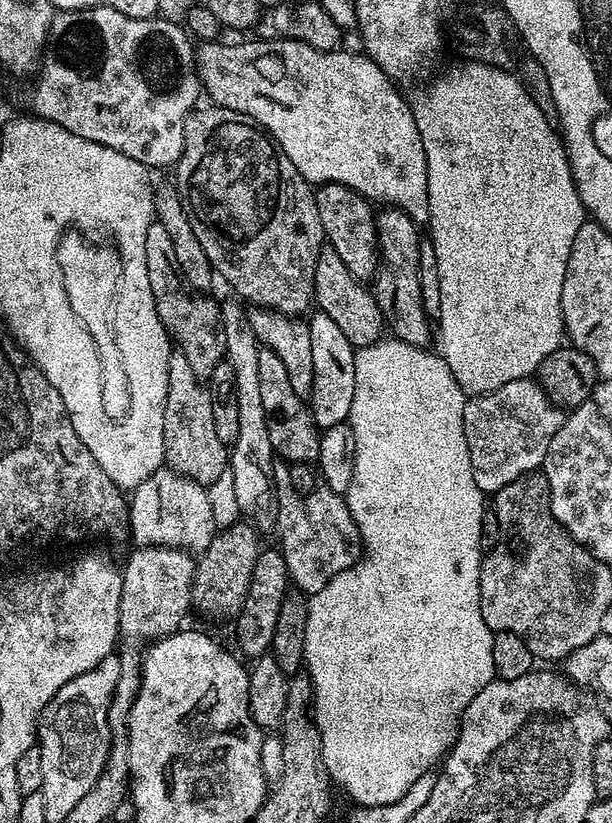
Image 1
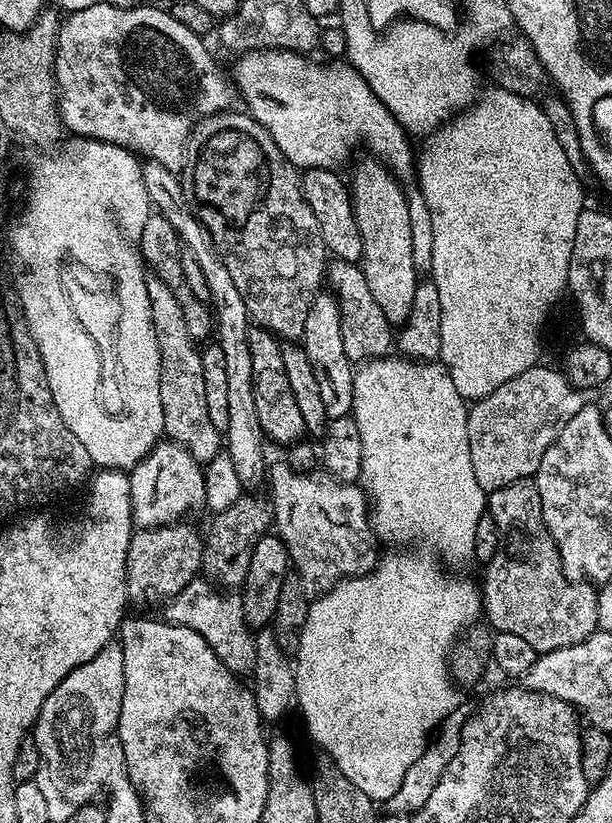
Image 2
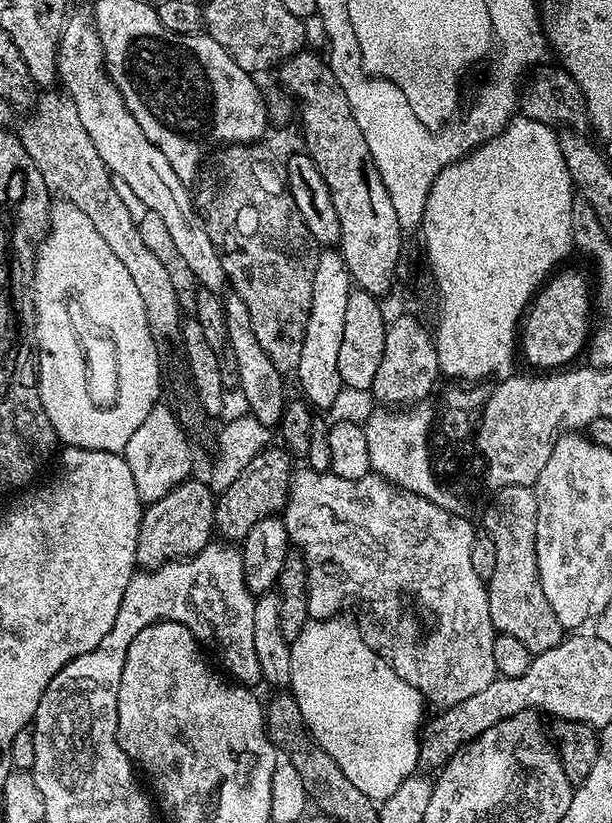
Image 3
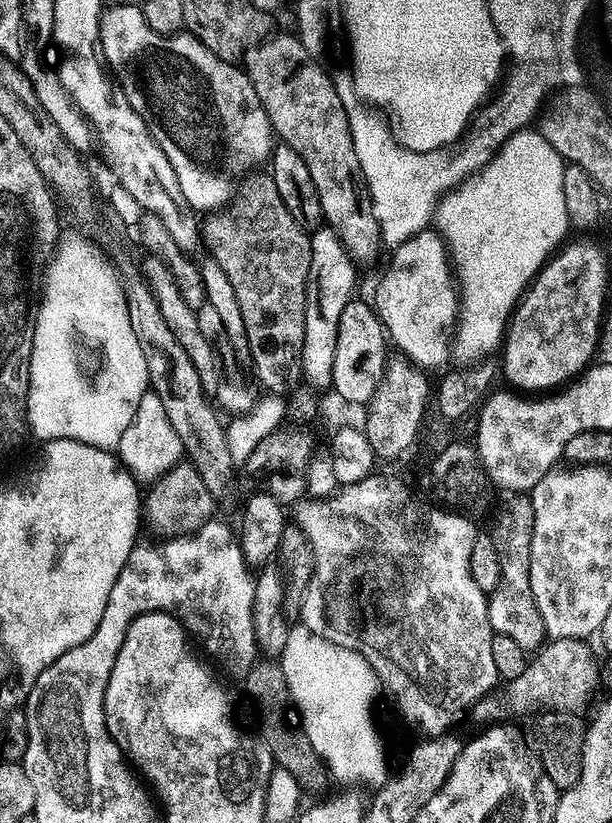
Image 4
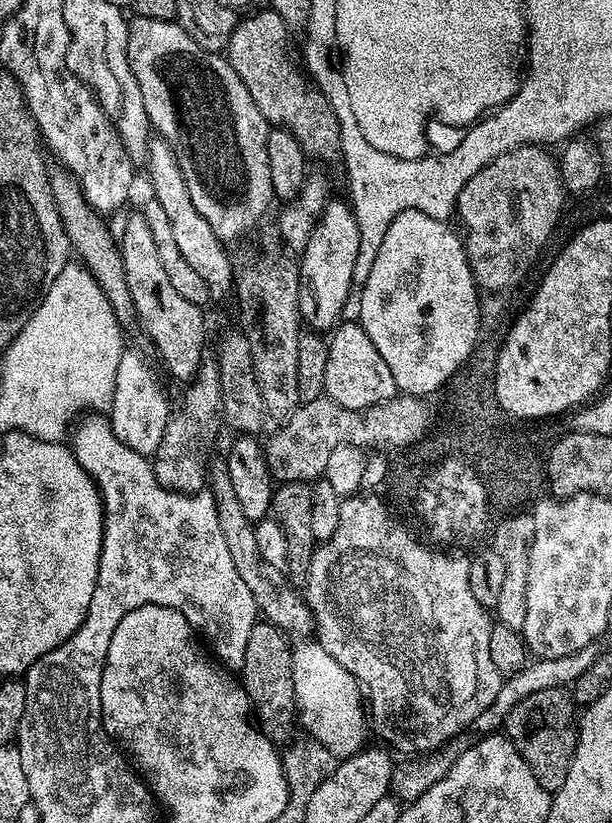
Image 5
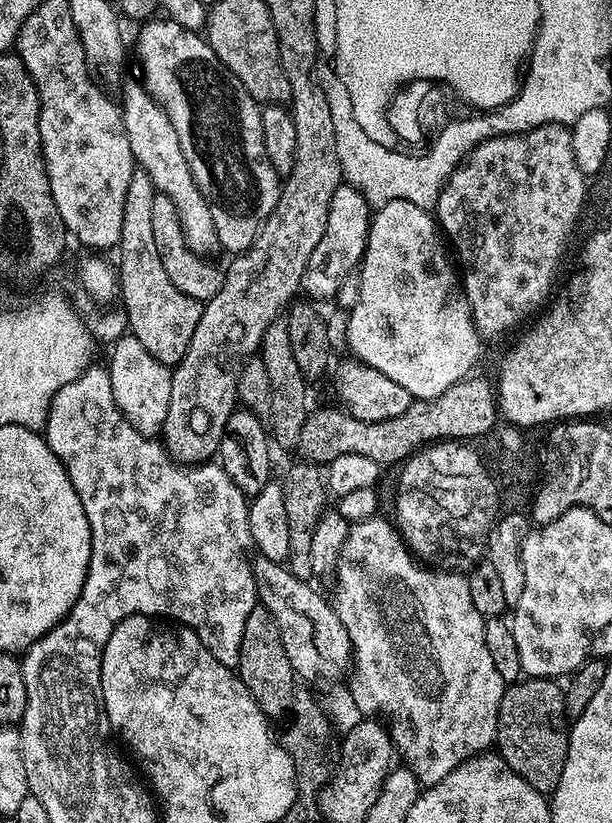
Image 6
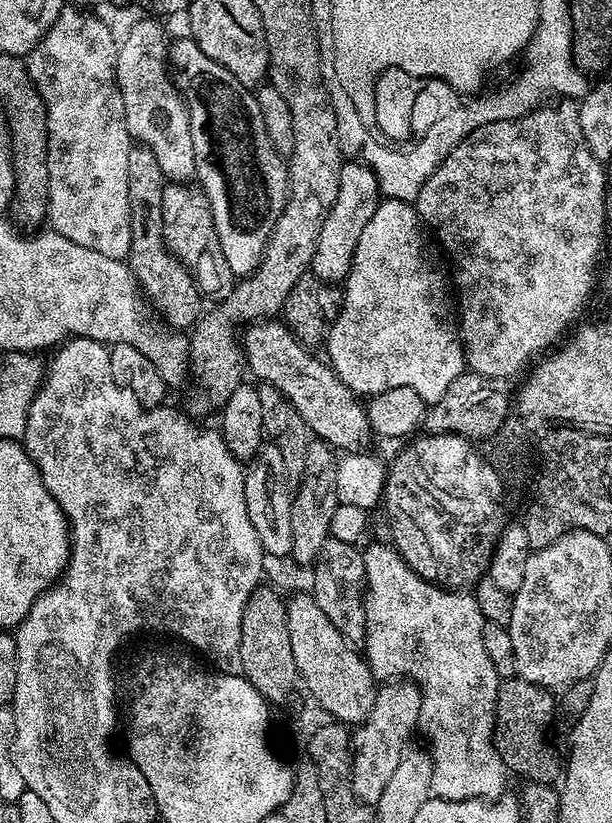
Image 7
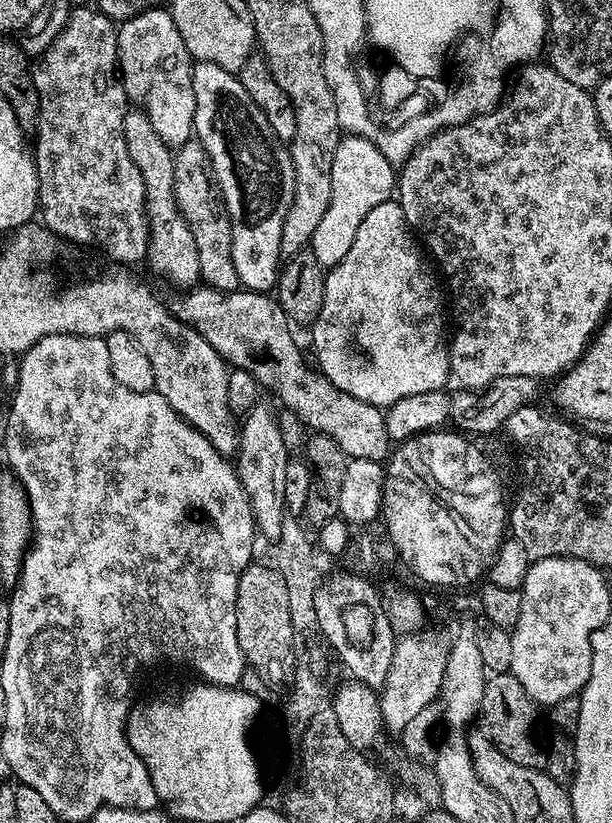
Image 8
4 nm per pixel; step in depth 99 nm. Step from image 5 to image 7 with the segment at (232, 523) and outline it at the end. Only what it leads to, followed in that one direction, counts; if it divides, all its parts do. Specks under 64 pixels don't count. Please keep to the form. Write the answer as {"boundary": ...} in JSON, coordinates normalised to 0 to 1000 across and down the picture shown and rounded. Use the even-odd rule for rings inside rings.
{"boundary":[[[485,719],[469,725],[464,746],[467,765],[474,768],[474,790],[480,790],[480,804],[489,830],[503,835],[502,844],[518,851],[544,876],[564,882],[580,882],[593,877],[605,858],[611,858],[611,848],[618,835],[601,804],[580,786],[533,751],[533,746],[513,731],[502,719]]]}

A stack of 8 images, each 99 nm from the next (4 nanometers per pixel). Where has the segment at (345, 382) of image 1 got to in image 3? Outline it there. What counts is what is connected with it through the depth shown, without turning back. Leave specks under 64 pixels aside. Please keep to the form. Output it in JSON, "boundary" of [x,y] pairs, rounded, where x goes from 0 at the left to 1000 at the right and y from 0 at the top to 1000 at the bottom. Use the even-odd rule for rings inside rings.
{"boundary":[[[525,305],[520,323],[513,326],[513,357],[507,362],[507,386],[500,391],[500,406],[493,416],[493,435],[487,435],[487,445],[480,453],[482,461],[490,461],[490,471],[497,475],[495,485],[516,498],[546,495],[549,485],[554,484],[556,476],[559,478],[552,454],[552,425],[559,420],[559,395],[565,386],[565,367],[572,362],[577,349],[575,335],[554,305]]]}

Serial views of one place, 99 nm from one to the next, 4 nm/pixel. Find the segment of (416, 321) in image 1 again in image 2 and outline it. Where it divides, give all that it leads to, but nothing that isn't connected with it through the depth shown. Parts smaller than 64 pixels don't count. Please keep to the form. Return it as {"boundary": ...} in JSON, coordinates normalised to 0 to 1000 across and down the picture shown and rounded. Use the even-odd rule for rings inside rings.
{"boundary":[[[613,193],[588,196],[572,214],[575,254],[585,270],[585,284],[592,284],[592,309],[588,316],[605,343],[624,382],[644,396],[658,394],[670,382],[676,367],[676,352],[683,344],[683,332],[676,323],[675,290],[670,277],[670,250],[667,238],[647,222],[649,215]]]}

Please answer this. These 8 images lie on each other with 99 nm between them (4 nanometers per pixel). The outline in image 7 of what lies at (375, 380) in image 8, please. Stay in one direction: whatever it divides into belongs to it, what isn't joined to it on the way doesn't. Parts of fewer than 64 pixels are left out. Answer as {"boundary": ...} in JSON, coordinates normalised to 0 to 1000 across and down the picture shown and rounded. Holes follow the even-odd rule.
{"boundary":[[[623,242],[618,255],[611,255],[611,265],[592,275],[585,304],[578,304],[569,335],[559,343],[562,366],[533,407],[534,441],[541,442],[552,459],[559,459],[562,468],[590,482],[670,469],[670,474],[683,474],[694,492],[704,493],[735,474],[735,464],[761,451],[758,419],[752,416],[742,369],[732,366],[735,345],[729,330],[719,327],[714,303],[703,287],[699,293],[698,286],[693,269],[663,243]]]}

